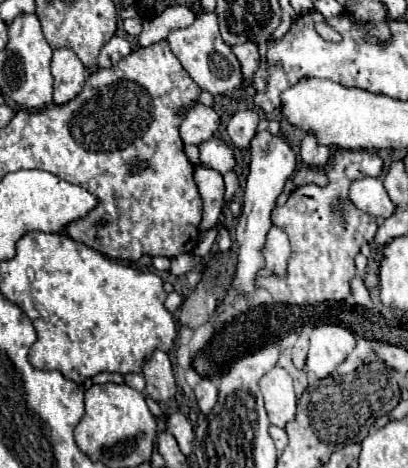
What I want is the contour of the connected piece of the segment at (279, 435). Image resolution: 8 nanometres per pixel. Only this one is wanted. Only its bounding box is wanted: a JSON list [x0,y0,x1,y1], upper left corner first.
[269,426,287,452]

